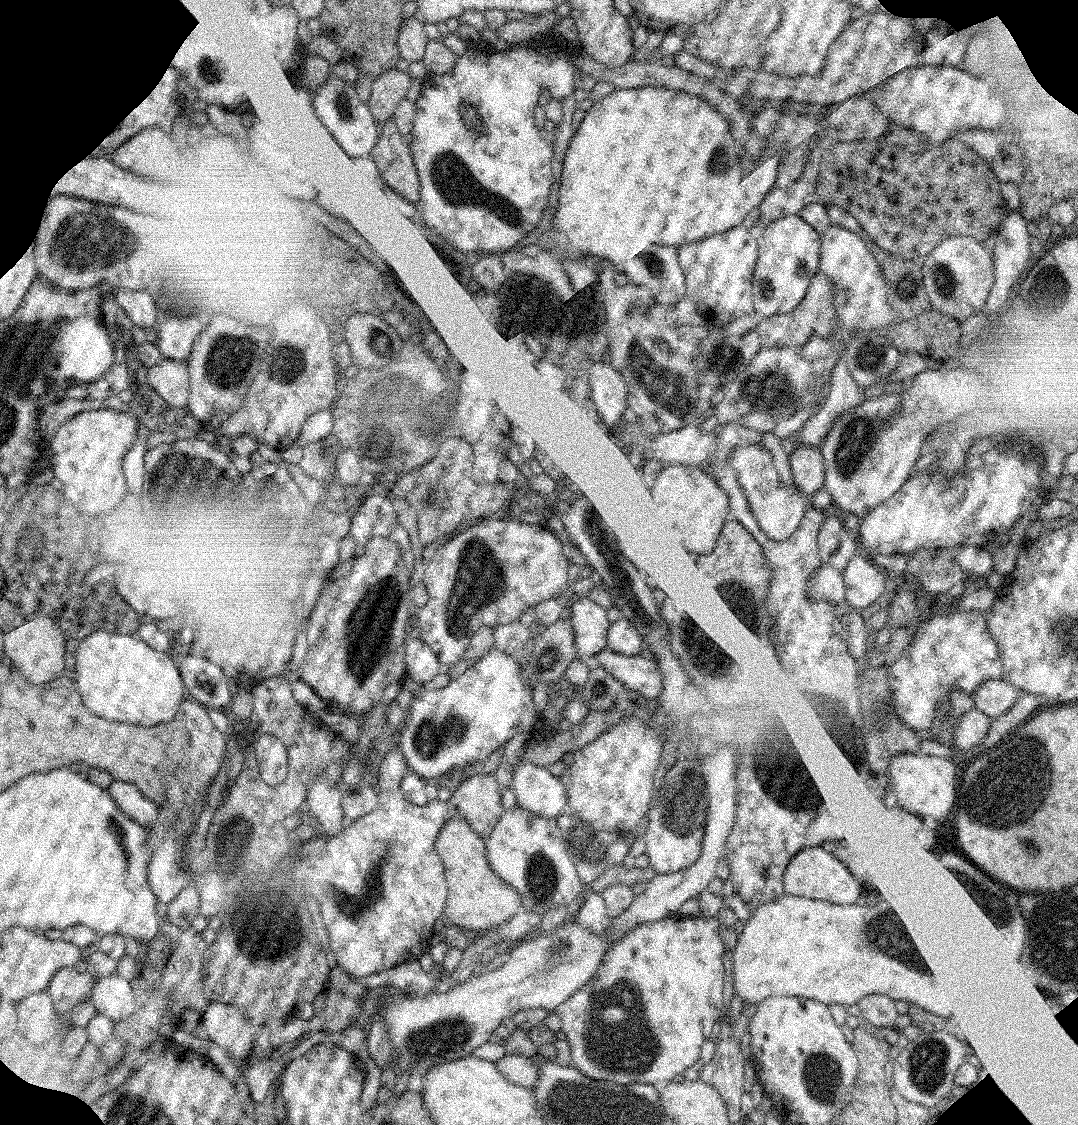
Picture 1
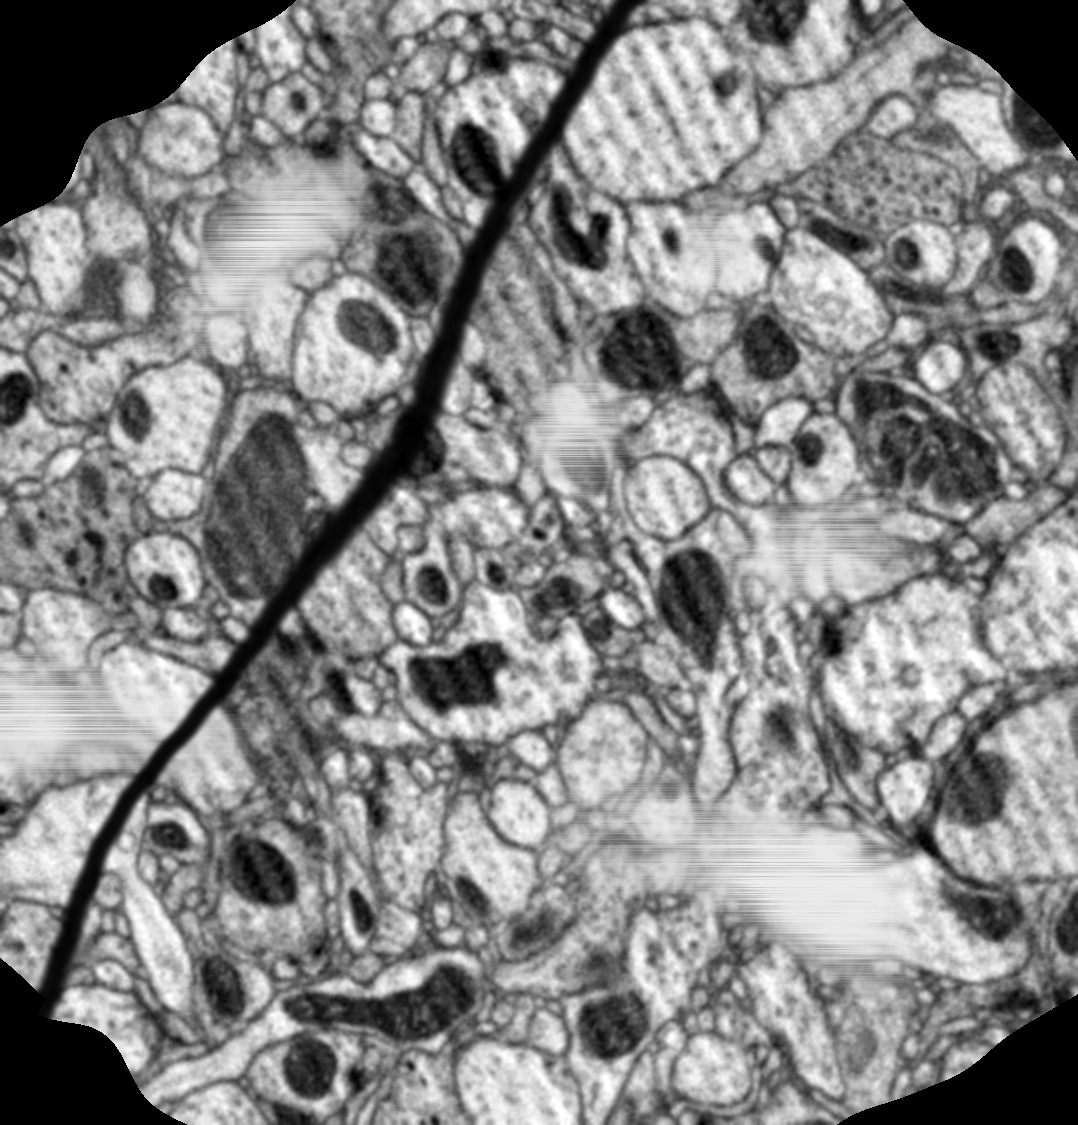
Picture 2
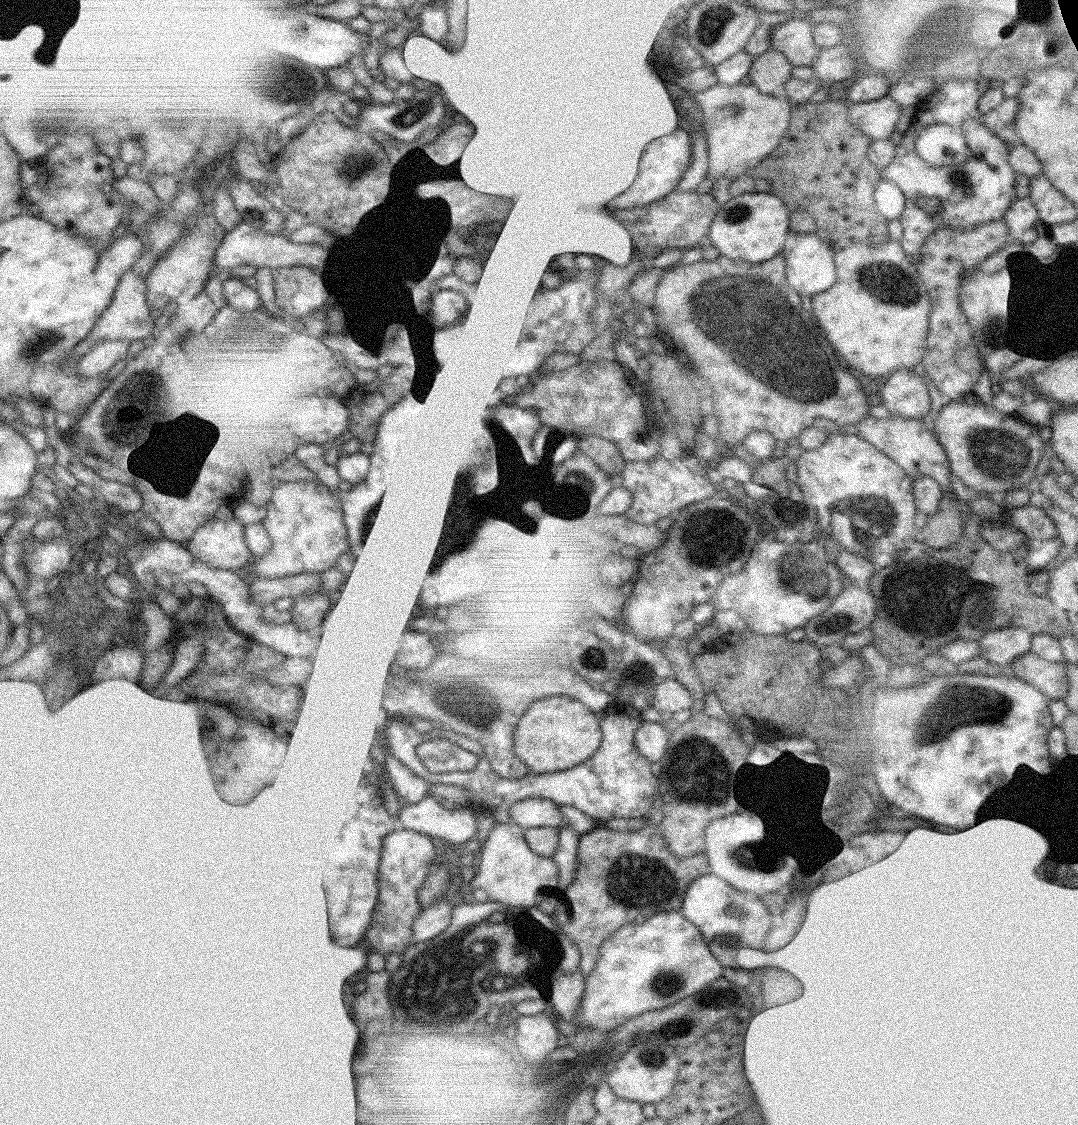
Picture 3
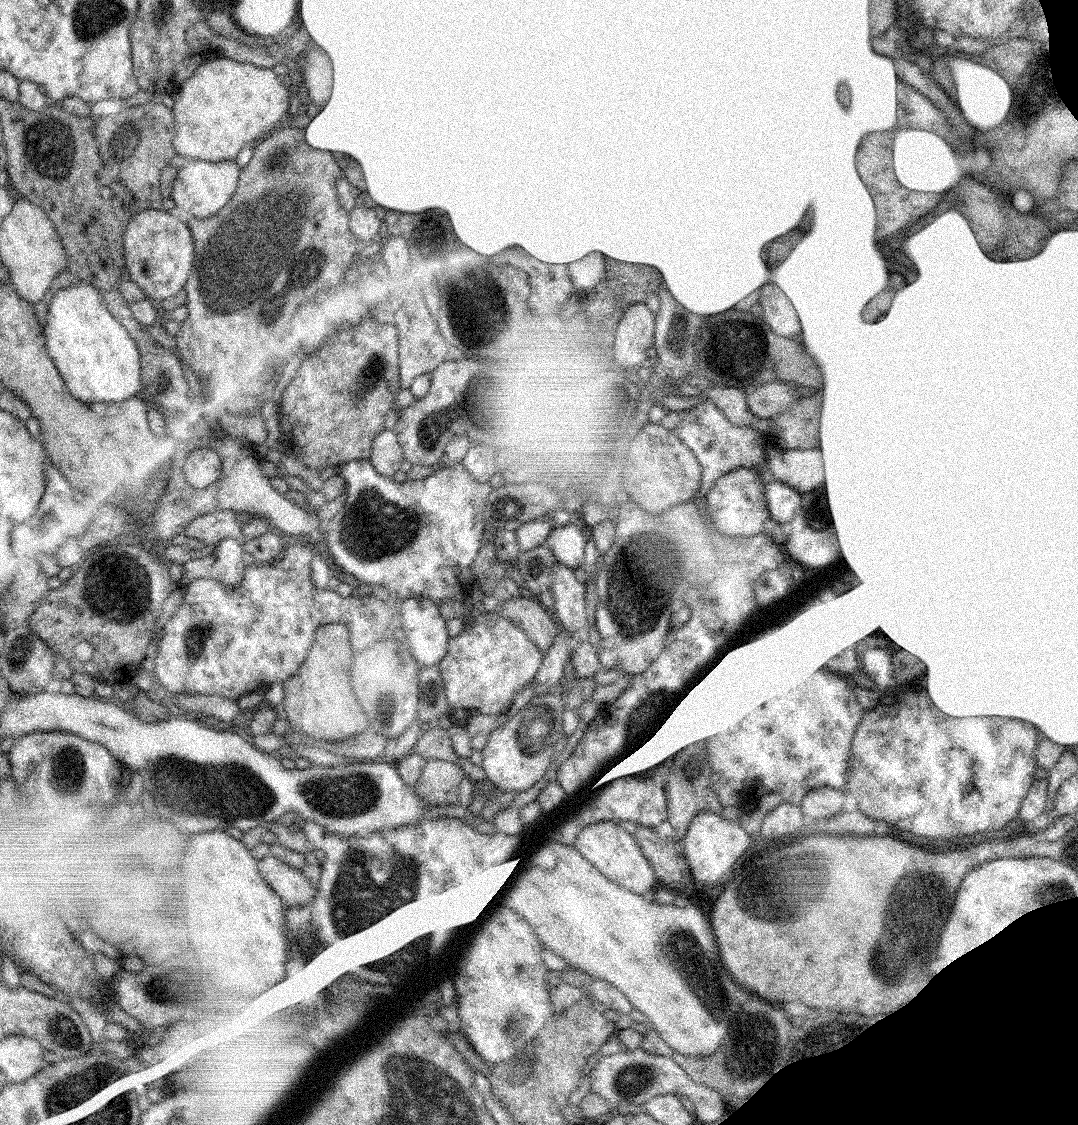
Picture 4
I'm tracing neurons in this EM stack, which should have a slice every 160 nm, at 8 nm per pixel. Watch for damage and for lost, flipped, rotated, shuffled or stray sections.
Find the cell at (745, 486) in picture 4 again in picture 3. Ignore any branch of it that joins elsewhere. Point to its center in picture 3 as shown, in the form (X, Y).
(528, 813)

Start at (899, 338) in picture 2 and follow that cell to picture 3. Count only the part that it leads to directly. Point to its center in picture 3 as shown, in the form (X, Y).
(565, 994)

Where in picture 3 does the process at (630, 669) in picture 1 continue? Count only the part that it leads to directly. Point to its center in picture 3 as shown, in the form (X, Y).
(413, 650)

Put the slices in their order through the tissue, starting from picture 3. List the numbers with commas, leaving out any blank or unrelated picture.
3, 2, 4, 1

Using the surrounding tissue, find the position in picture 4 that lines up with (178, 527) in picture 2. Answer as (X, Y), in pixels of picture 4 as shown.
(186, 218)

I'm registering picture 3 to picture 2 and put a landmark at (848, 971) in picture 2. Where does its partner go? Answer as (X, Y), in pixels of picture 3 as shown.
(11, 622)

